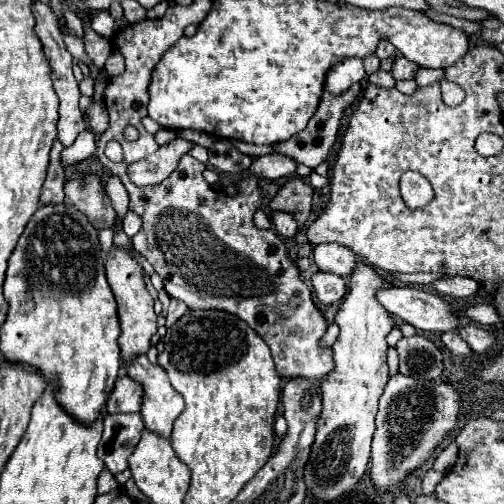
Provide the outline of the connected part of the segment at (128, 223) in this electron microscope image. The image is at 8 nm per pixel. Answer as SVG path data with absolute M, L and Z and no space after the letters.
M128 212L126 218L124 218L124 226L122 228L124 228L128 238L134 238L134 234L138 234L138 230L140 230L140 224L142 224L142 220L134 212Z

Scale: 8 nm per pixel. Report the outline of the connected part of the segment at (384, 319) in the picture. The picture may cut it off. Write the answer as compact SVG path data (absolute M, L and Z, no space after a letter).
M358 264L356 272L348 278L350 292L336 314L336 324L340 326L340 336L332 346L336 368L322 382L322 412L316 422L316 440L304 466L304 484L308 492L322 502L332 502L348 494L364 476L370 458L378 398L388 382L388 346L384 338L394 326L394 318L374 298L374 290L386 286L390 284L380 278L372 266Z

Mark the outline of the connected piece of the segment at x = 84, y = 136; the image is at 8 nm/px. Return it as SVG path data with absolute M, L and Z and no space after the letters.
M84 130L84 132L80 132L80 136L76 138L76 142L72 146L62 150L62 164L66 168L74 166L76 162L92 156L94 150L96 150L96 134L90 130Z

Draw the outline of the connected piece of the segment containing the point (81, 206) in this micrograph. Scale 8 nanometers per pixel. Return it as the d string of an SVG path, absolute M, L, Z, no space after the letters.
M74 172L70 176L70 180L64 184L64 192L66 192L66 198L82 214L88 216L88 220L92 222L92 226L96 230L112 228L112 224L116 220L116 212L96 176L84 174L84 172Z

